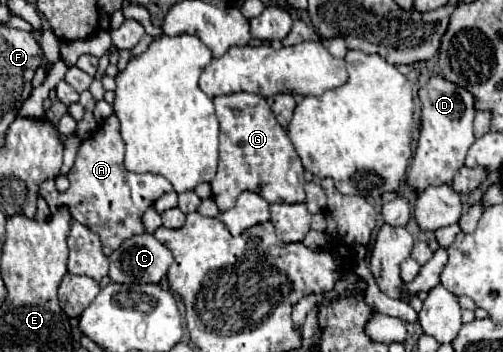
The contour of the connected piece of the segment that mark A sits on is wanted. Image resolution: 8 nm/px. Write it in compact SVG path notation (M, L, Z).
M116 114L104 120L100 128L80 144L76 162L70 170L70 188L66 192L58 192L52 180L44 180L40 184L40 196L48 202L50 210L68 206L76 222L100 236L106 256L110 256L130 236L144 232L144 210L166 192L172 192L172 184L164 176L136 174L124 168L124 140L120 136L120 120Z

